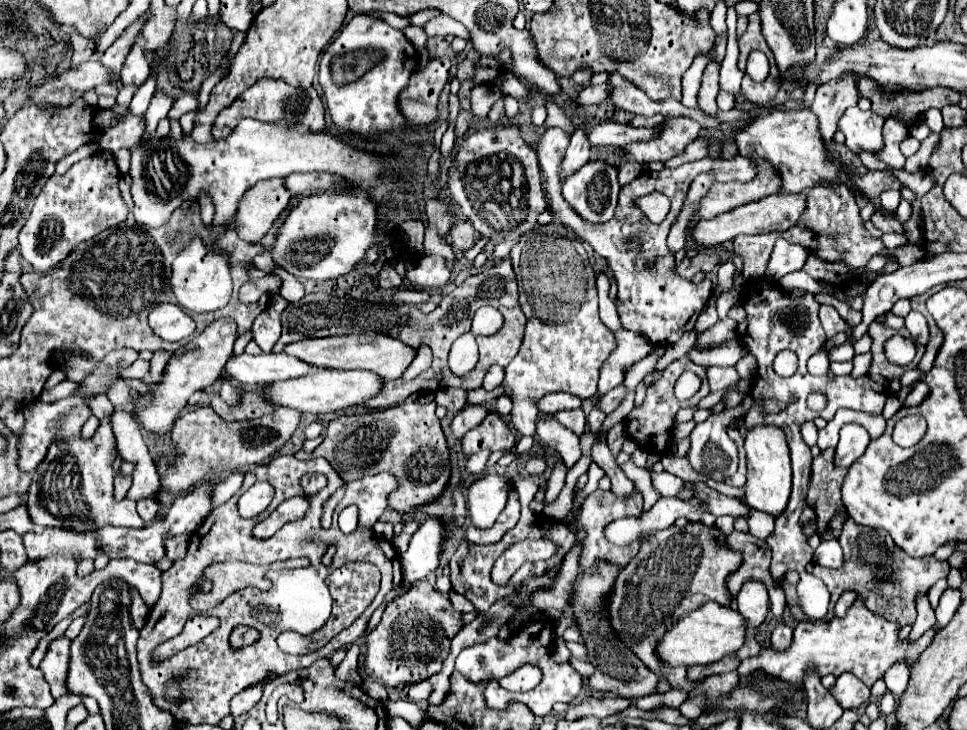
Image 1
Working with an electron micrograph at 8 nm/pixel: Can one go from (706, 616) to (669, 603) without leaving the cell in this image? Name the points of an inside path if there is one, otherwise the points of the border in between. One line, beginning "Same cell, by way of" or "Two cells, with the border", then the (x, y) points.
Two cells, with the border (666, 631), (673, 628), (673, 625), (677, 623), (680, 616), (693, 612), (708, 602), (712, 601), (722, 606), (729, 606)

